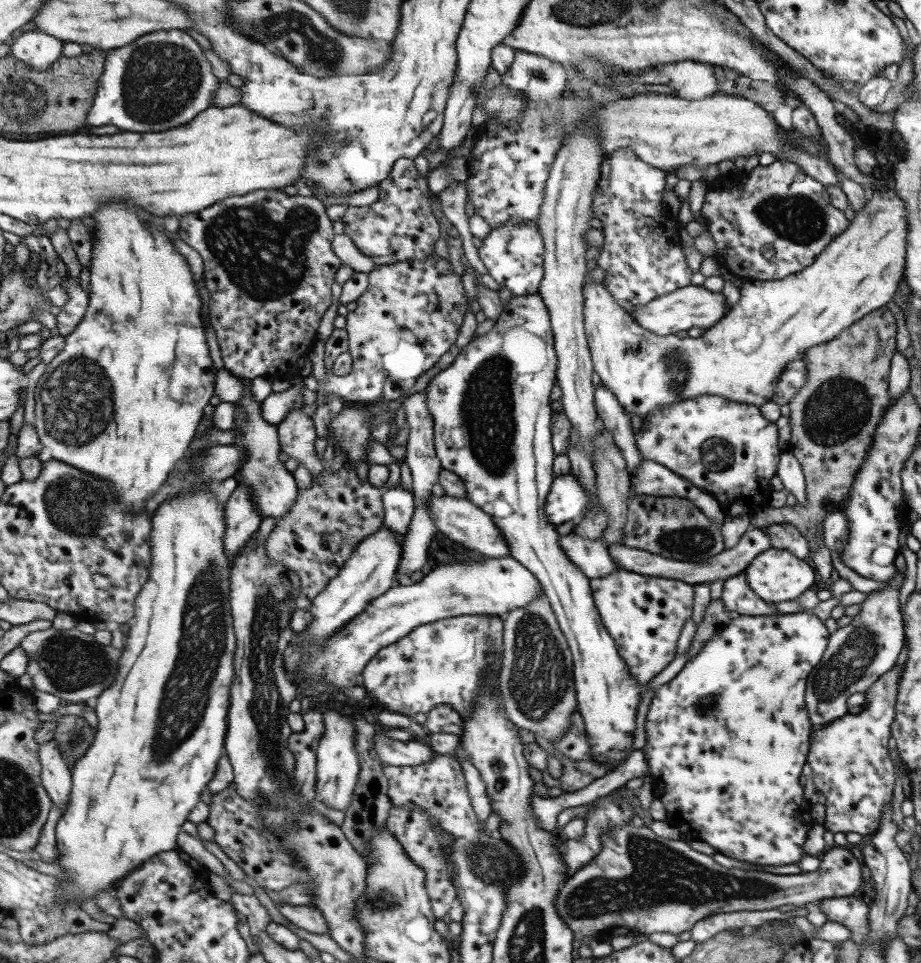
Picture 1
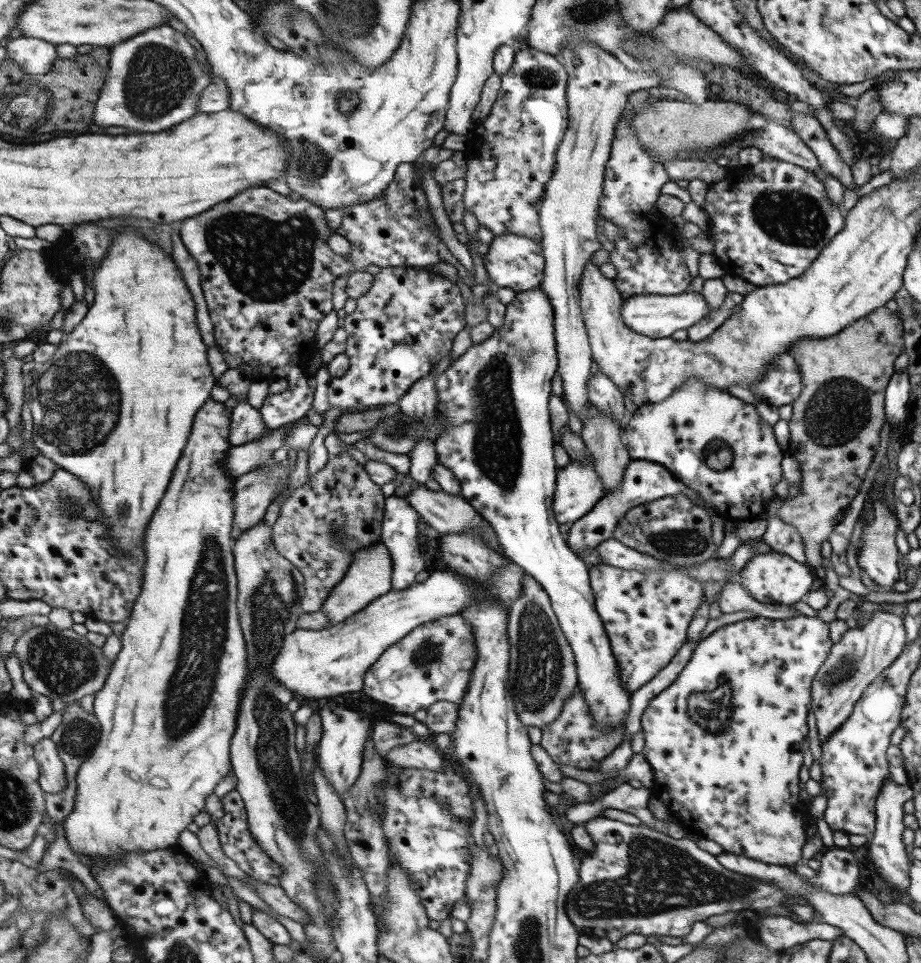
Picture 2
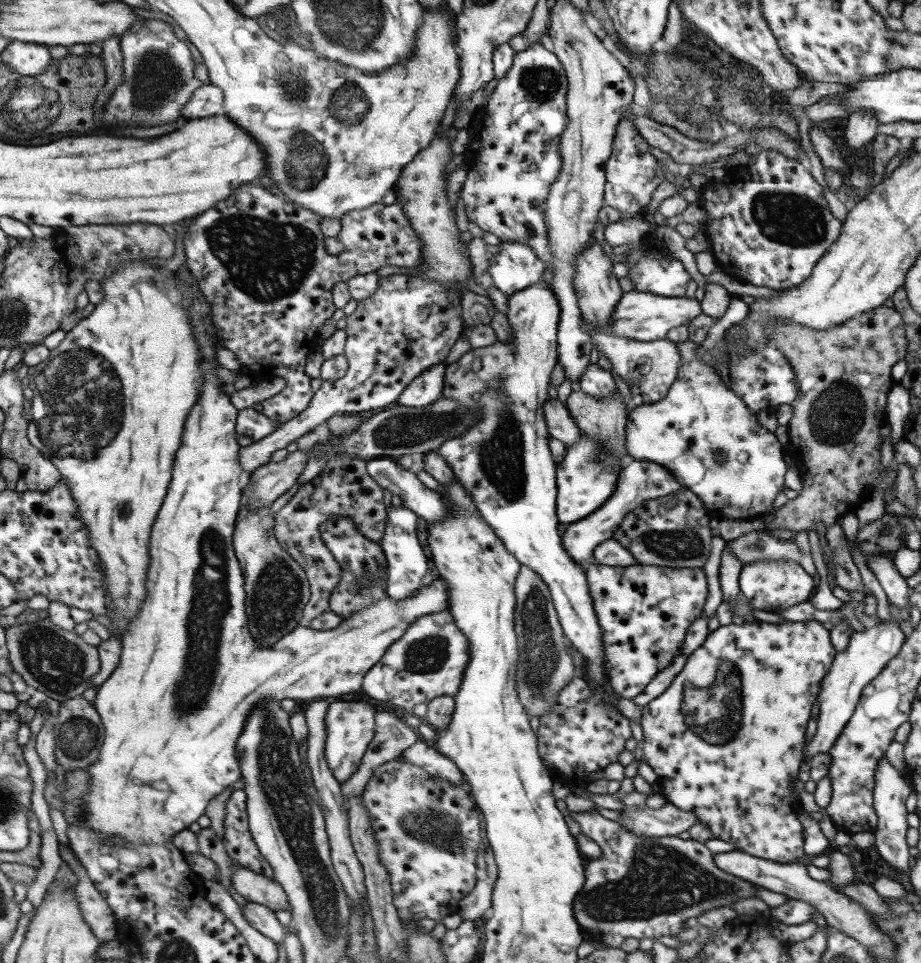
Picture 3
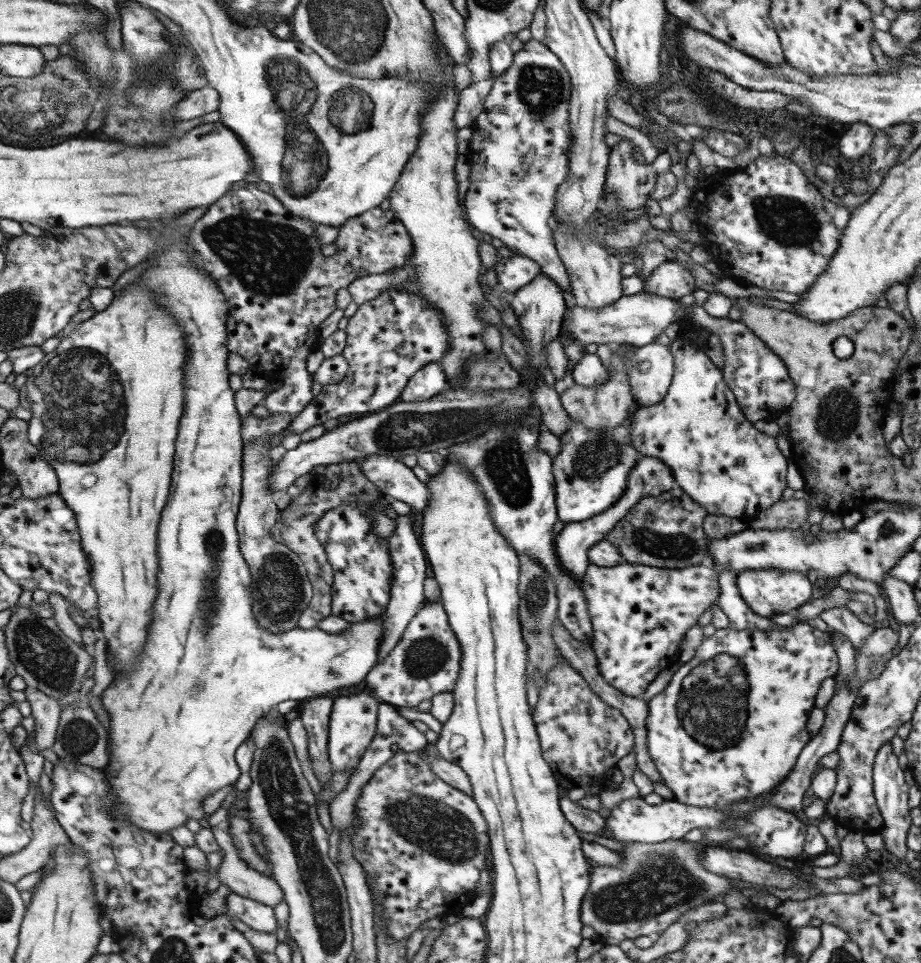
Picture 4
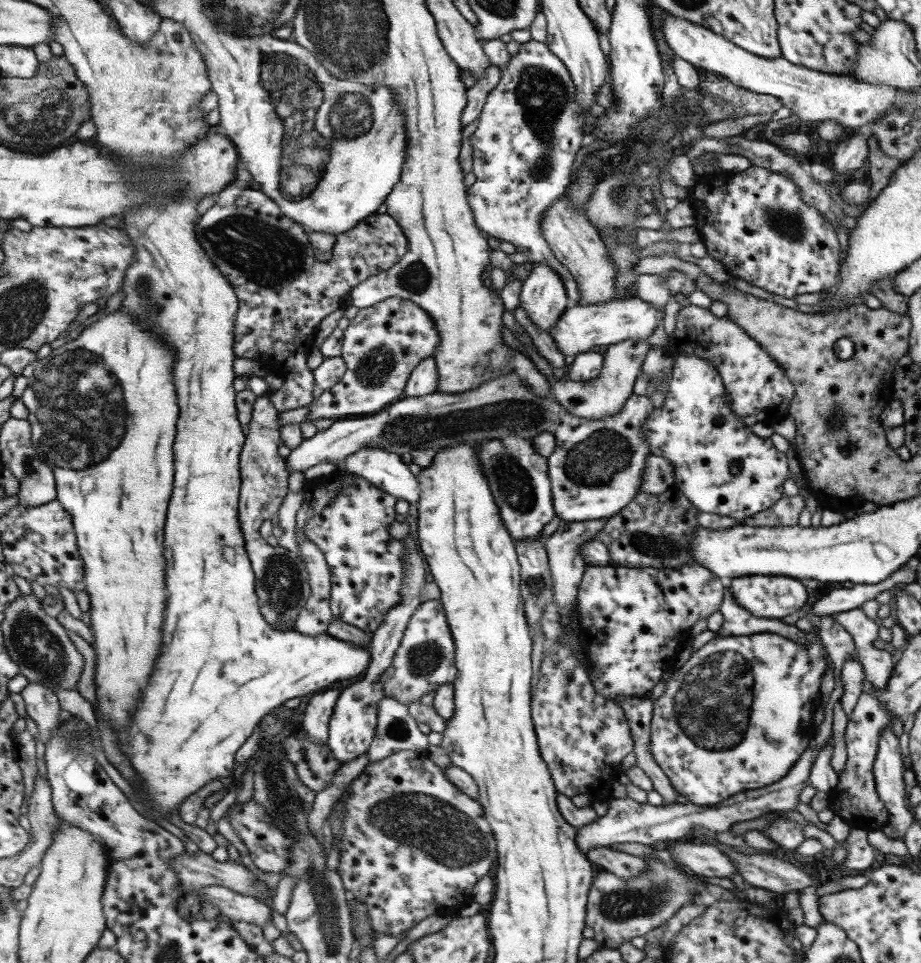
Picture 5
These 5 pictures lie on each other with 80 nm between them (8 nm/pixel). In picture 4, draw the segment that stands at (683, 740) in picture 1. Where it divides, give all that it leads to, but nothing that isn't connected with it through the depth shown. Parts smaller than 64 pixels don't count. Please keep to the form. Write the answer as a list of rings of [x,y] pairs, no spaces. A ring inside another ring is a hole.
[[[799,621],[799,623],[790,627],[780,627],[780,629],[769,629],[767,631],[759,629],[752,631],[735,630],[729,627],[715,629],[714,634],[705,637],[701,641],[701,644],[695,649],[693,656],[673,673],[665,689],[646,702],[645,741],[647,741],[647,753],[649,753],[649,759],[653,761],[653,765],[655,765],[657,772],[659,772],[659,777],[661,777],[663,785],[671,791],[673,795],[672,800],[676,800],[679,804],[686,804],[687,806],[714,808],[715,810],[730,808],[730,806],[738,804],[740,800],[750,800],[750,802],[754,804],[753,810],[744,817],[727,819],[722,824],[722,828],[727,828],[727,830],[734,828],[736,836],[747,840],[749,845],[746,851],[756,856],[782,862],[788,861],[791,857],[797,858],[797,856],[802,853],[805,840],[804,823],[800,821],[794,813],[777,808],[774,804],[760,801],[759,795],[771,793],[771,791],[789,775],[789,772],[791,772],[801,750],[810,740],[805,724],[811,709],[814,707],[813,700],[815,700],[819,683],[824,678],[833,678],[837,672],[838,658],[836,657],[834,647],[830,643],[828,634],[816,628],[812,628],[806,623]]]

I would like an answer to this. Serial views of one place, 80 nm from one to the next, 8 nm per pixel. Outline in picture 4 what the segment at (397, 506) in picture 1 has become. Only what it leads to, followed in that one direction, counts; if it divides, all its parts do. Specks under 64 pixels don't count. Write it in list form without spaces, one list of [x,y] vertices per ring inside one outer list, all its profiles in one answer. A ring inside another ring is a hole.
[[[398,516],[396,519],[395,532],[387,538],[390,544],[391,558],[394,560],[394,586],[391,591],[391,600],[387,605],[386,611],[386,632],[380,648],[380,658],[378,664],[384,661],[384,658],[390,656],[394,648],[402,639],[408,624],[414,619],[414,616],[421,610],[425,598],[423,584],[427,577],[431,576],[431,566],[428,561],[426,550],[423,548],[422,541],[419,541],[417,534],[413,532],[413,520],[411,516]]]

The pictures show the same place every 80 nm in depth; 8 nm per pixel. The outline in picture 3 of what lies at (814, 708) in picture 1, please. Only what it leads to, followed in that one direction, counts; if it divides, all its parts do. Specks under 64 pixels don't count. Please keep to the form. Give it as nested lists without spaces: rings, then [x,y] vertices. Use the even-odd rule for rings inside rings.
[[[894,618],[881,620],[875,625],[868,625],[864,631],[853,631],[849,635],[844,649],[834,654],[831,666],[820,680],[819,690],[816,694],[816,701],[819,702],[819,713],[816,717],[817,730],[805,747],[803,763],[809,764],[815,754],[829,752],[829,748],[835,744],[837,735],[841,733],[849,721],[849,717],[852,716],[861,689],[871,682],[871,679],[881,672],[887,661],[899,652],[904,639],[903,632]]]

